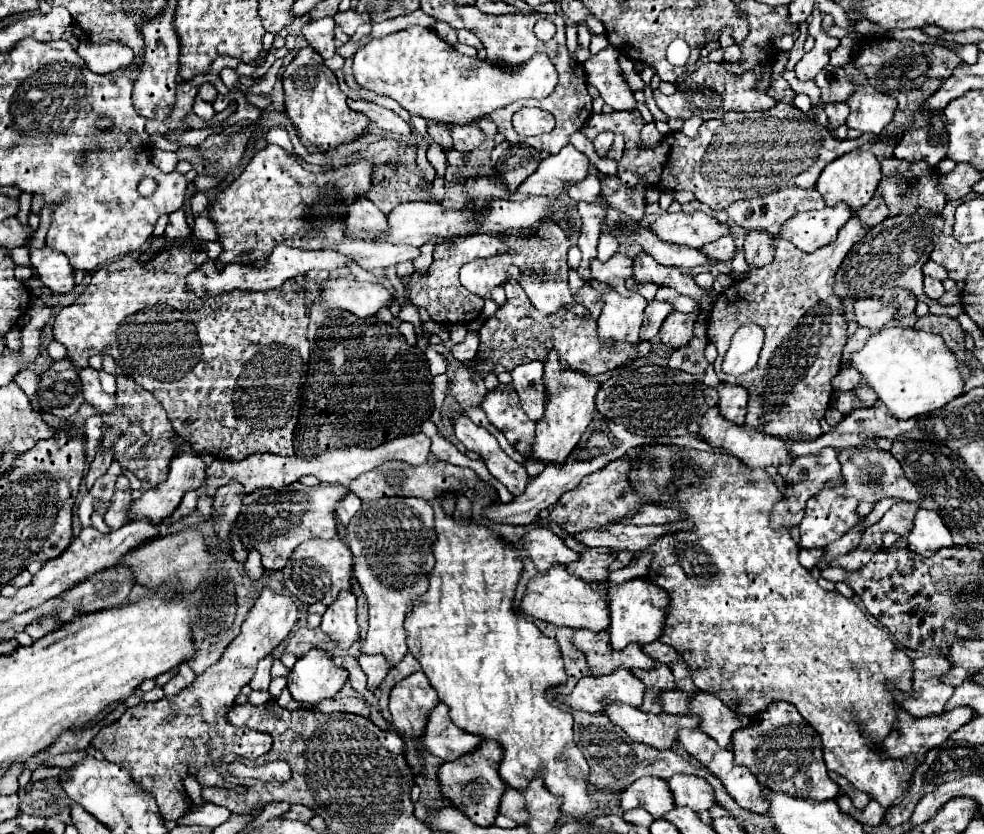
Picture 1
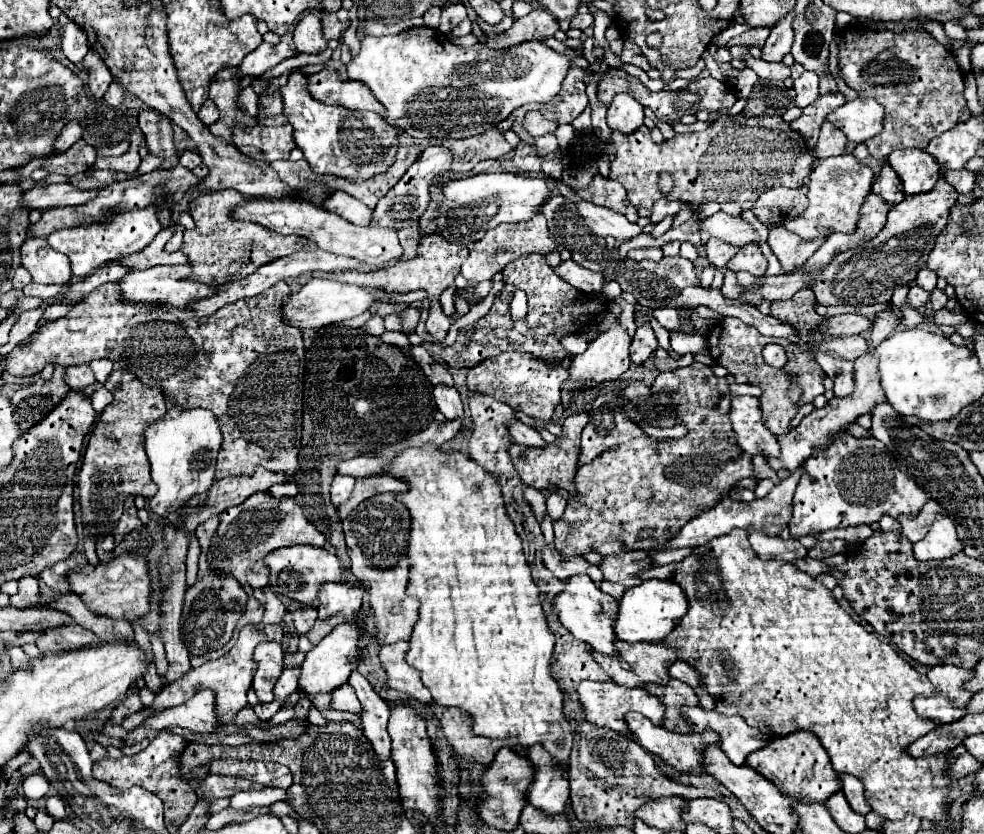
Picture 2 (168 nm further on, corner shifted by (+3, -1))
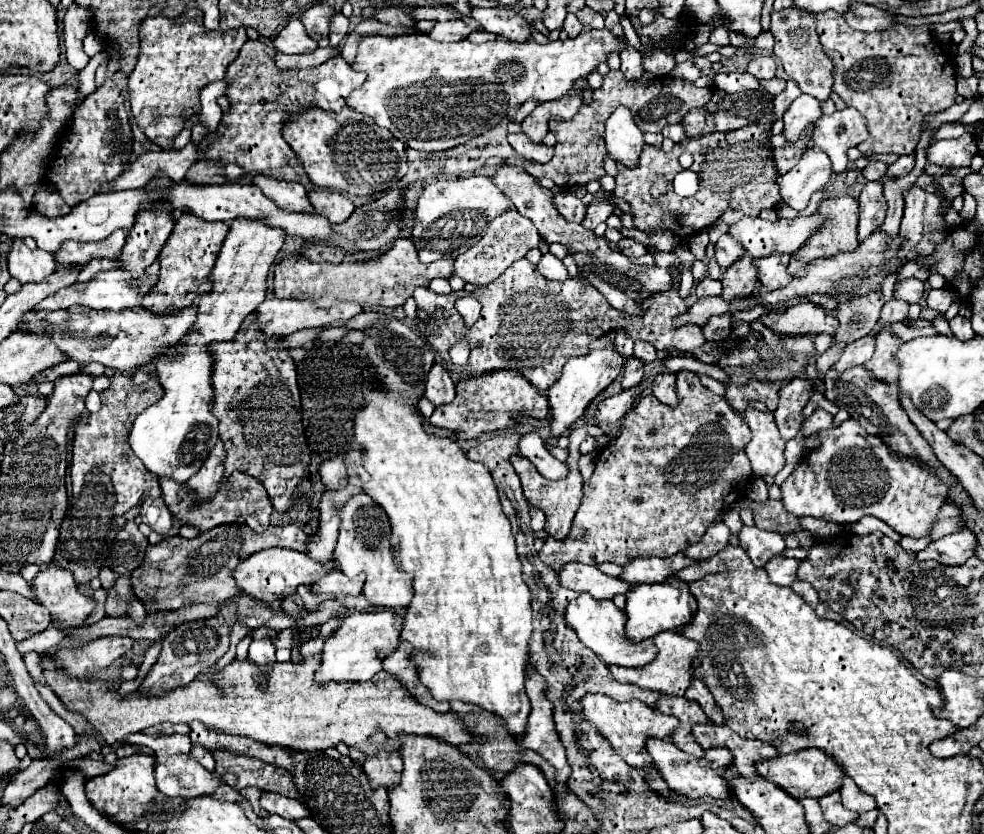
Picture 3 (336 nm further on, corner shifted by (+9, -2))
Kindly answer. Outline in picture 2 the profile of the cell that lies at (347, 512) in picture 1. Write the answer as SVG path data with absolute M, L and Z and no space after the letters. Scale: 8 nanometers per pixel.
M335 476L333 478L333 484L331 484L331 502L335 508L339 508L345 500L349 500L351 496L351 490L353 490L353 484L355 484L355 478L349 478L349 476Z

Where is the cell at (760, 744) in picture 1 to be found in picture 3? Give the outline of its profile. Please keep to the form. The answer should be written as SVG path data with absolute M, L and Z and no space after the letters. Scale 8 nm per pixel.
M803 749L797 753L789 753L789 755L781 755L781 757L763 761L757 765L757 773L761 777L773 781L775 785L779 785L793 799L805 799L805 797L819 799L827 793L839 791L841 783L843 783L843 775L845 775L839 761L835 761L835 757L831 757L819 749Z

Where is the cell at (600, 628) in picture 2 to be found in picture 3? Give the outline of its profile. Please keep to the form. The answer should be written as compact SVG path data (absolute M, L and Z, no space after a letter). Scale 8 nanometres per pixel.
M581 593L577 599L573 599L567 605L565 619L575 629L581 643L585 643L591 651L595 651L599 655L599 659L603 659L605 663L615 663L615 665L623 665L623 667L643 667L643 665L651 663L659 653L659 649L655 649L655 643L651 639L635 643L629 637L625 637L623 629L625 629L627 617L623 617L623 611L619 607L615 607L613 601L607 601L607 599L597 601L589 593Z

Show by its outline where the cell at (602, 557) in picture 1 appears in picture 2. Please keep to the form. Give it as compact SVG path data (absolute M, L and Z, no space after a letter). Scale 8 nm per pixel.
M625 552L625 556L605 556L599 564L603 572L603 580L619 582L625 588L639 584L635 572L651 568L651 556L647 552Z

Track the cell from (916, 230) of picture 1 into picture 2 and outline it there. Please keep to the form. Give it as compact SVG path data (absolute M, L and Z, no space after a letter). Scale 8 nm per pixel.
M939 180L935 188L927 194L917 196L905 196L903 202L893 206L887 216L885 228L865 244L841 252L833 258L829 266L825 266L821 272L793 272L793 274L779 274L769 276L759 282L757 290L741 290L737 286L735 274L731 270L725 272L725 282L721 286L721 292L725 298L743 300L747 304L757 306L763 298L765 300L789 300L797 290L803 286L811 286L817 302L823 306L835 306L835 304L885 304L891 300L891 294L899 286L907 286L915 282L917 272L925 266L925 260L929 252L933 250L933 244L937 240L937 234L948 224L951 207L957 202L958 192L949 186L947 180Z

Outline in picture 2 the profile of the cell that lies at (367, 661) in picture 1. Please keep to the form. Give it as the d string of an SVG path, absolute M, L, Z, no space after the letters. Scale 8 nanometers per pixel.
M395 642L389 646L381 646L379 660L383 670L387 672L387 686L399 692L409 694L411 698L427 704L433 702L431 692L425 688L425 684L419 678L419 672L413 670L405 662L405 652L409 650L407 642Z

